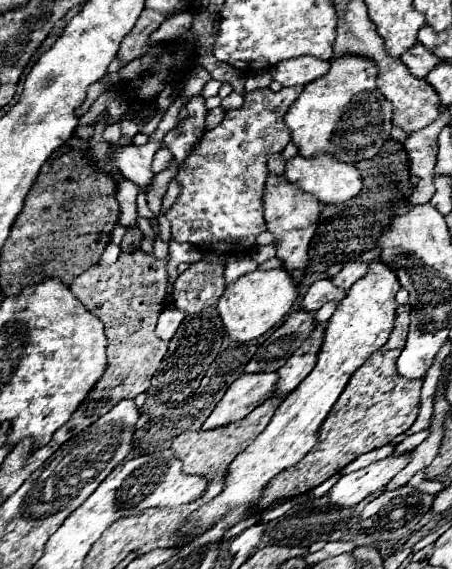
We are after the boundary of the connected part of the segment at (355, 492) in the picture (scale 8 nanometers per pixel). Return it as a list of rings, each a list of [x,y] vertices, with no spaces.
[[[409,453],[401,457],[385,457],[377,463],[371,463],[355,473],[343,475],[329,491],[327,501],[329,505],[335,505],[339,509],[351,509],[359,501],[363,501],[367,495],[379,491],[385,487],[409,461]]]

